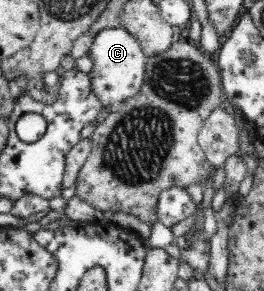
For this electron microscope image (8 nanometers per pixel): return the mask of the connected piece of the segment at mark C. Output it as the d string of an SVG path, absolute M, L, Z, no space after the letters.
M109 27L98 30L88 54L93 59L93 67L89 72L90 79L104 106L109 105L114 109L140 91L148 57L143 52L138 40L124 27Z

